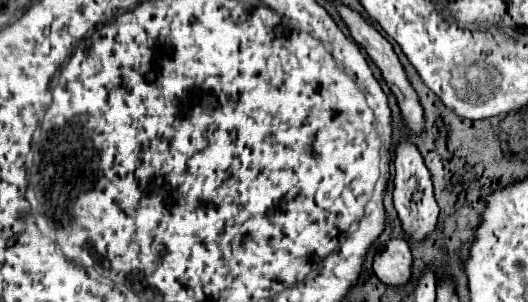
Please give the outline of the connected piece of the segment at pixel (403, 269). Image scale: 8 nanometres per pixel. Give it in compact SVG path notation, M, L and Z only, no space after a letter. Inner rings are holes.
M392 238L382 246L382 250L374 256L374 272L376 276L390 286L398 286L408 282L412 266L412 254L406 240Z

